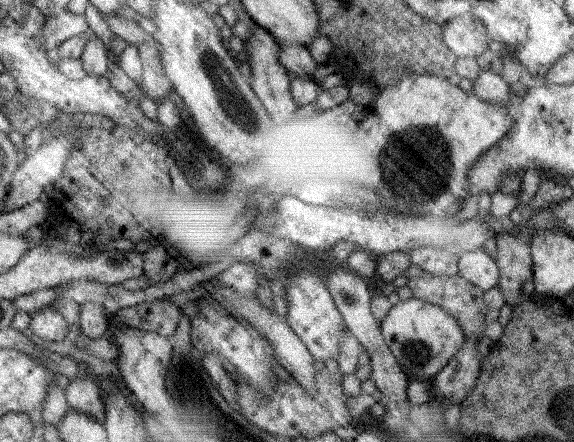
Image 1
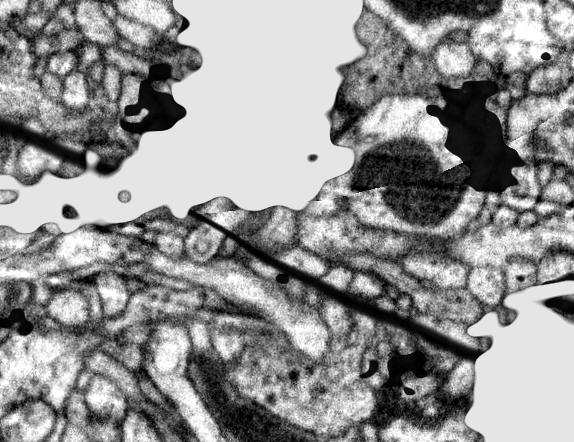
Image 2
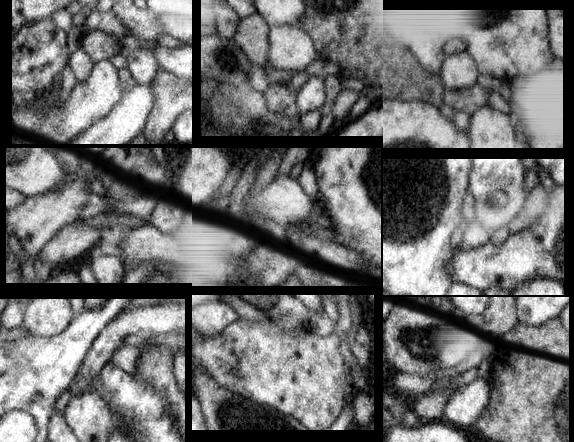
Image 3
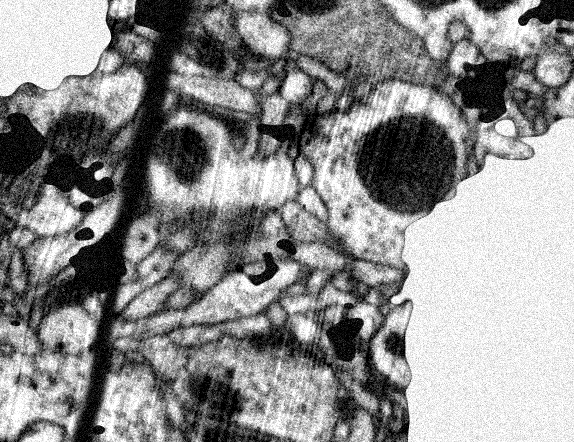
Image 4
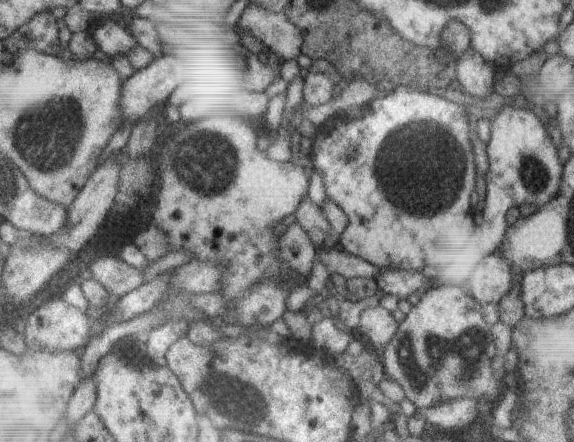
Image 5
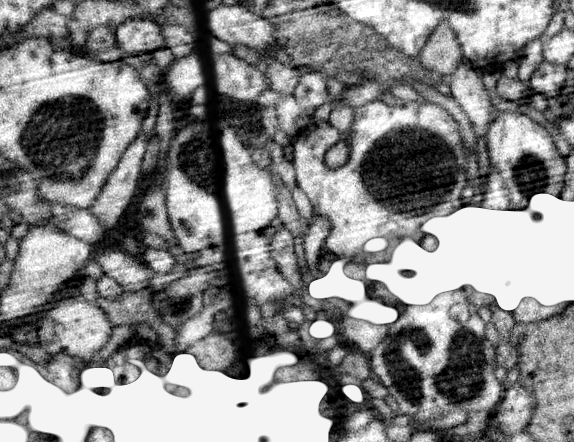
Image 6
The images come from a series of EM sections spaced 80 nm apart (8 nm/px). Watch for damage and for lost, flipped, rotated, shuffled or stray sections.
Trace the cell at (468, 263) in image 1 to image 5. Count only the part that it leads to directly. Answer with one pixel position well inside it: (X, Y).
(490, 280)

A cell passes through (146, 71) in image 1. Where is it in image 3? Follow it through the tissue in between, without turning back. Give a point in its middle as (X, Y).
(172, 95)

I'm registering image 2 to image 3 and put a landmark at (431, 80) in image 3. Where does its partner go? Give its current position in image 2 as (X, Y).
(427, 78)

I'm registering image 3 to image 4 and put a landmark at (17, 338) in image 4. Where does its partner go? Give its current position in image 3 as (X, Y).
(0, 327)

